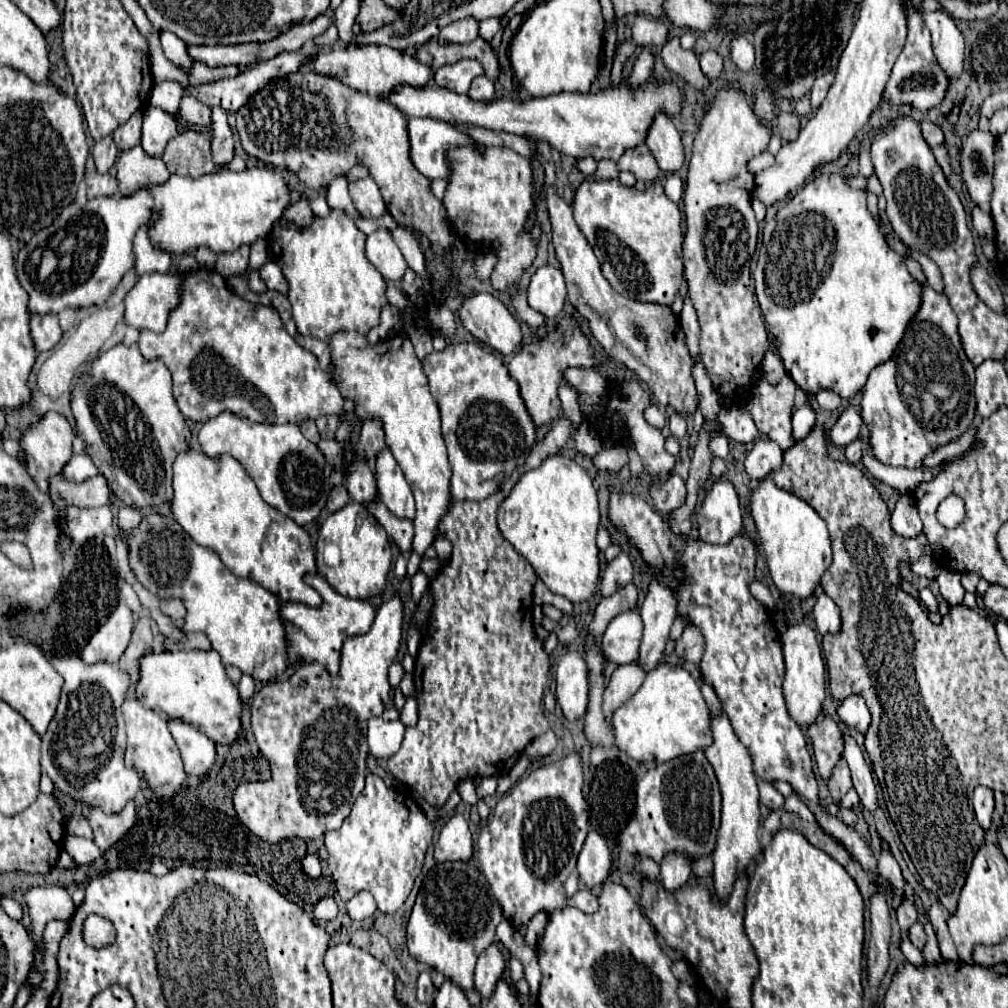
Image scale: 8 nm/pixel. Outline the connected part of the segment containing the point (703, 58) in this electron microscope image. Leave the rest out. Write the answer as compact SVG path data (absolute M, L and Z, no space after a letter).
M714 49L700 55L700 67L708 77L720 77L722 75L722 65L724 65L724 59Z

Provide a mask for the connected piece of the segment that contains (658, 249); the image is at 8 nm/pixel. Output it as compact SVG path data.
M588 179L576 189L574 219L616 293L644 303L674 303L684 281L682 217L678 205L664 195L660 181L638 191L622 187L616 179Z

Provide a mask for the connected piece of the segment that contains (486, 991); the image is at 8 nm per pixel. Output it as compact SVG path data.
M492 943L488 949L480 953L474 971L474 983L482 999L488 999L492 995L496 983L504 977L504 969L506 969L506 961L502 957L502 951L498 949L498 943Z

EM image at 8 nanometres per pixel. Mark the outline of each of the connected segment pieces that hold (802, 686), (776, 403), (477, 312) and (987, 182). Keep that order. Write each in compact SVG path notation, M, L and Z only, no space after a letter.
M792 625L782 635L782 651L786 661L786 679L784 679L784 699L790 719L800 727L810 727L822 713L822 703L826 699L826 679L824 679L824 661L822 651L816 639L816 633L804 625Z
M788 375L776 387L768 385L766 379L760 379L758 385L752 387L750 401L746 405L746 409L750 411L750 415L752 415L758 431L762 435L766 435L768 439L772 439L774 443L778 443L784 451L794 445L794 439L792 439L792 405L794 405L794 393L796 393L796 383Z
M472 293L458 309L460 323L482 343L510 355L522 341L520 325L502 301L490 293Z
M976 129L968 135L968 141L960 147L962 177L966 181L972 201L984 213L990 213L992 175L994 175L994 143L996 139L990 133Z

